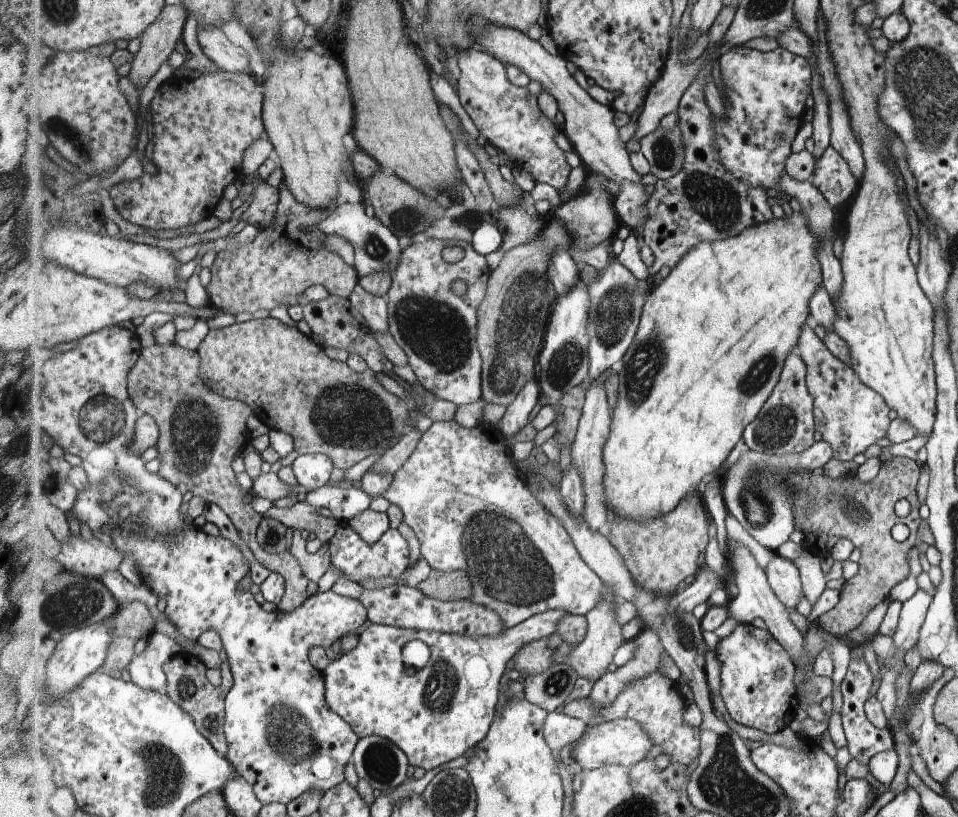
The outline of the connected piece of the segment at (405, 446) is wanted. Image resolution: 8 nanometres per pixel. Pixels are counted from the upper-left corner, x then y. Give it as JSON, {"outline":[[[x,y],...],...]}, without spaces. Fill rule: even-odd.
{"outline":[[[415,427],[409,434],[403,436],[393,448],[379,457],[369,469],[377,470],[377,472],[391,472],[394,475],[413,456],[421,438],[423,438],[423,434]]]}

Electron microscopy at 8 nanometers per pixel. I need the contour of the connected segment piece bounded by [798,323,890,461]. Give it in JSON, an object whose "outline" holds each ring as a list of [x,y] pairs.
{"outline":[[[807,323],[803,328],[802,339],[798,349],[802,359],[808,366],[808,387],[814,398],[814,416],[816,430],[820,432],[835,450],[834,457],[842,461],[851,461],[861,454],[878,438],[886,436],[890,420],[887,417],[889,406],[875,389],[869,388],[851,366],[847,366],[835,358],[817,332],[813,323]]]}

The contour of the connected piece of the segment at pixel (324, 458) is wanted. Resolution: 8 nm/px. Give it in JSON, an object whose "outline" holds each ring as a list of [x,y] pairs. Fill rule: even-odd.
{"outline":[[[309,453],[299,455],[292,464],[295,476],[305,491],[315,490],[327,485],[334,462],[327,454]]]}

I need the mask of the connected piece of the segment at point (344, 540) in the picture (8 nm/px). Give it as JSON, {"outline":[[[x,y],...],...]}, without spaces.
{"outline":[[[343,523],[330,540],[330,544],[332,565],[344,574],[345,579],[351,581],[383,578],[383,576],[399,578],[407,568],[410,568],[409,544],[397,529],[389,529],[389,532],[386,532],[379,542],[369,544],[351,526]]]}

